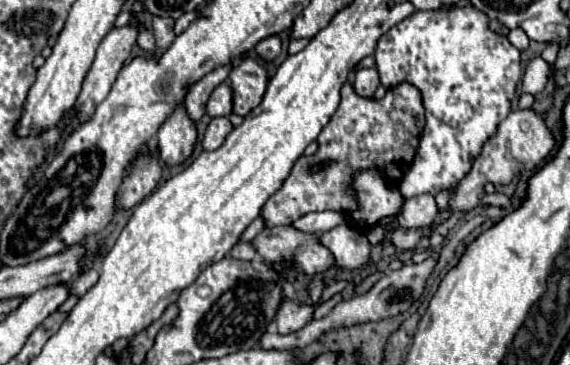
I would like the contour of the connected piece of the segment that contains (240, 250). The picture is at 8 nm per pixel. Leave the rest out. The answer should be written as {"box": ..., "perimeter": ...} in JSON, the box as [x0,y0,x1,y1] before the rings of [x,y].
{"box":[229,243,257,261],"perimeter":[[[249,243],[235,245],[235,247],[229,251],[229,255],[231,255],[231,257],[235,257],[235,259],[245,259],[245,261],[257,259],[257,253],[253,253],[253,245],[249,245]]]}

